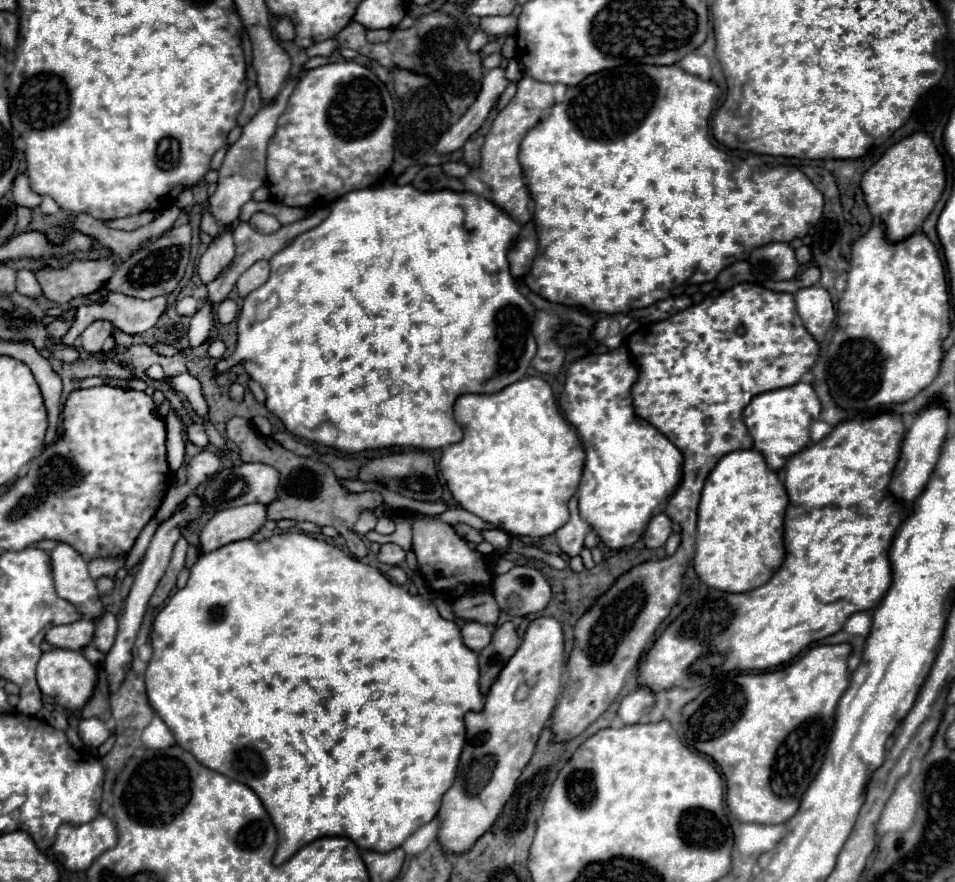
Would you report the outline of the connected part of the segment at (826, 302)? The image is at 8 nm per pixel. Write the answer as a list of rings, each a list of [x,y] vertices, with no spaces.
[[[821,284],[801,288],[795,292],[795,304],[805,328],[809,328],[815,340],[821,340],[835,318],[835,308],[829,292]]]

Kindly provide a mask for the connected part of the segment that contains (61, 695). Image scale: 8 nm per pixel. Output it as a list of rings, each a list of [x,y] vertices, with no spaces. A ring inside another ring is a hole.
[[[51,650],[45,652],[37,664],[37,682],[45,696],[55,698],[57,704],[61,704],[67,710],[81,710],[93,696],[97,686],[97,666],[93,666],[81,652],[73,650]]]

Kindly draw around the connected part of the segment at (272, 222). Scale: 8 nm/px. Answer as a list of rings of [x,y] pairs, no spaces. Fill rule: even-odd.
[[[263,212],[253,216],[253,220],[249,220],[249,224],[261,234],[273,234],[273,232],[277,232],[281,228],[281,224],[279,224],[279,220],[275,216],[269,216],[269,214],[263,214]]]

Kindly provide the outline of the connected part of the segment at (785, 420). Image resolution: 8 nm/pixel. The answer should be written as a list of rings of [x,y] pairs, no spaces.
[[[797,382],[787,388],[763,392],[755,396],[749,406],[743,410],[743,422],[749,428],[749,434],[755,440],[755,450],[765,456],[765,462],[771,470],[781,470],[789,456],[797,454],[811,442],[809,426],[819,418],[819,398],[813,388],[805,382]]]

